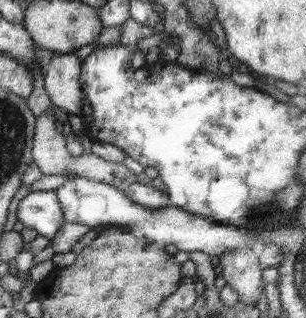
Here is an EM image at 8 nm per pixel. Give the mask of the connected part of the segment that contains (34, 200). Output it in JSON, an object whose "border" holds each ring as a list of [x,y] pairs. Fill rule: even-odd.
{"border":[[[55,191],[29,192],[19,204],[17,219],[49,240],[56,237],[66,225],[65,212]]]}

